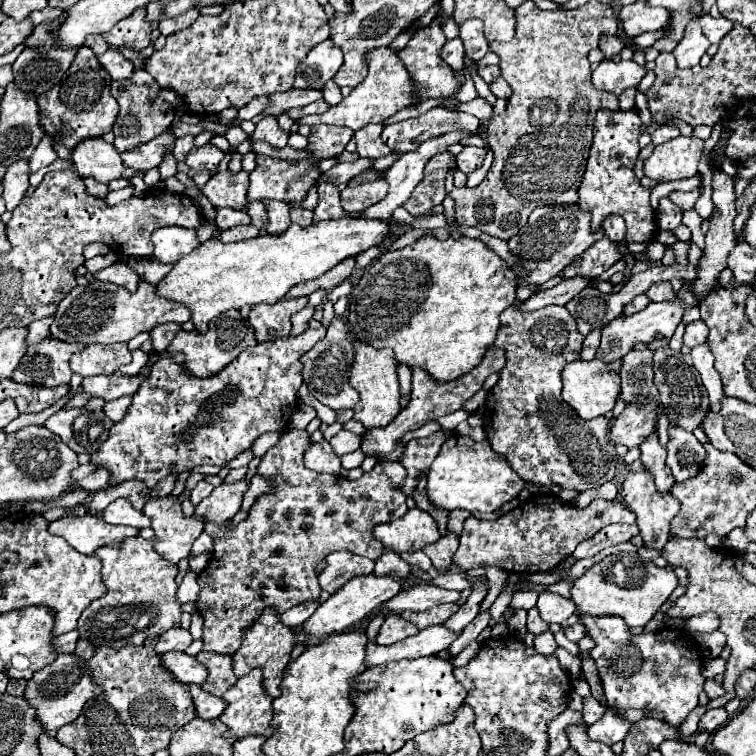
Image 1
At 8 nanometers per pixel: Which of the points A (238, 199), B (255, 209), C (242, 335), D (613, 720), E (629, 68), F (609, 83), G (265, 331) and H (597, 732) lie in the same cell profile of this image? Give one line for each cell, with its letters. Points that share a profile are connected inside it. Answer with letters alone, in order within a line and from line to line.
A
B
C
D H
E F
G

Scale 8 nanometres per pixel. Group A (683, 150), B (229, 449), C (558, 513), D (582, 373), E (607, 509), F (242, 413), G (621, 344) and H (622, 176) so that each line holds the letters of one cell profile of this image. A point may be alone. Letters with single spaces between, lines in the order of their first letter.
A
B F
C E
D
G
H

